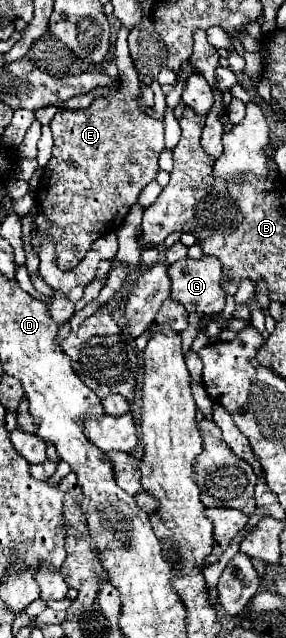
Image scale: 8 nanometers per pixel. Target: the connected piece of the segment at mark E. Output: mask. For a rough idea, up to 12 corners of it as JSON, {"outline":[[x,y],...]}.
{"outline":[[123,87],[57,113],[35,191],[61,271],[155,179],[163,121]]}

